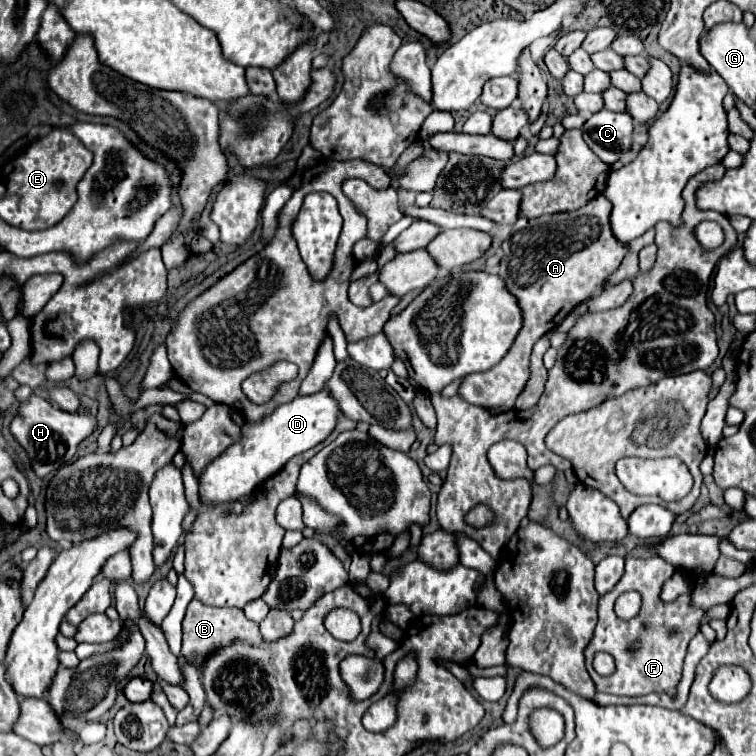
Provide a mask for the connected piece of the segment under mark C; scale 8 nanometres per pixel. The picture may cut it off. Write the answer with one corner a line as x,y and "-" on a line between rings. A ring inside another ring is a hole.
601,109
593,113
581,127
583,139
607,165
613,165
631,149
633,117
629,113
615,113

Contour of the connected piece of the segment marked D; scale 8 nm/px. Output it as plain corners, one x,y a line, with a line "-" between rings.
319,391
307,397
295,397
291,403
277,407
271,415
263,417
259,423
247,423
241,431
241,441
233,443
223,455
219,455
201,475
199,495
205,505
225,505
233,503
249,491
257,489
265,479
281,471
281,467
295,455
307,451
309,447
321,443
335,429
341,415
339,403
329,391

